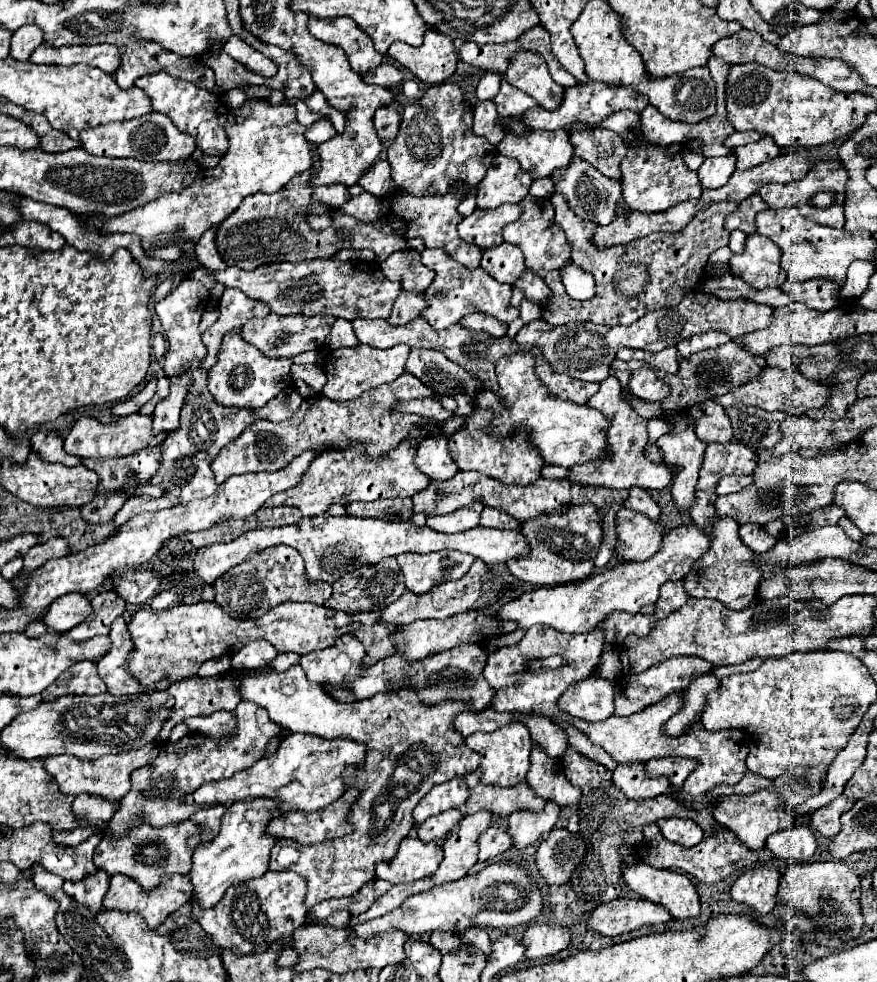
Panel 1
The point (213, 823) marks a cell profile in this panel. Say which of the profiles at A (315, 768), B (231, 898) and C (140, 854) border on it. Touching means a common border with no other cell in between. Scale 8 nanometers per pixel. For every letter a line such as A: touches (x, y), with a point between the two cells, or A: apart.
A: touches (212, 805)
B: apart
C: touches (196, 823)

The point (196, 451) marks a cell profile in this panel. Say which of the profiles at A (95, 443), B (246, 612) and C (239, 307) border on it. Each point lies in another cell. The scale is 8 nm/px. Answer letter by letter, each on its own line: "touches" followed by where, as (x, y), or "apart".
A: touches (164, 439)
B: apart
C: touches (199, 370)

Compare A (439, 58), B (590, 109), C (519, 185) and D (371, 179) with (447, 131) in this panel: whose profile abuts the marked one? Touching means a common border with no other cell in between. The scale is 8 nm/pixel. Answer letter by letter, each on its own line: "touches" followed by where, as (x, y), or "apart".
A: touches (437, 83)
B: apart
C: touches (486, 170)
D: touches (390, 174)

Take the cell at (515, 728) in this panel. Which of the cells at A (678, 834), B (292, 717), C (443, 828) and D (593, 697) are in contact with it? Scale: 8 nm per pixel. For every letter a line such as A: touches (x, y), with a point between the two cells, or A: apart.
A: apart
B: touches (473, 751)
C: apart
D: apart

